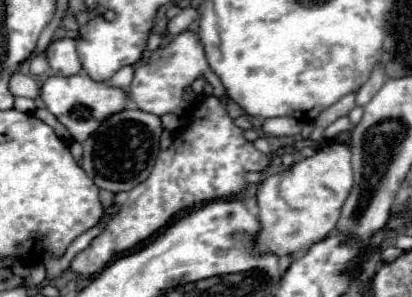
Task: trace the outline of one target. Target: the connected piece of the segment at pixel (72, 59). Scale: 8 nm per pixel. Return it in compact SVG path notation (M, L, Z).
M60 38L46 48L46 60L54 76L74 76L80 72L80 60L72 38Z

